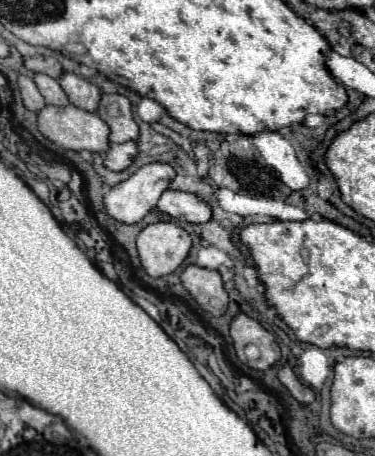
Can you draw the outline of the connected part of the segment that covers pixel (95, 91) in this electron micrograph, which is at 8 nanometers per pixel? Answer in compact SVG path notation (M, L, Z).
M64 73L60 77L60 83L72 105L76 105L78 109L90 111L90 113L98 111L100 97L102 97L102 89L98 85L94 85L92 81L84 79L76 73Z

